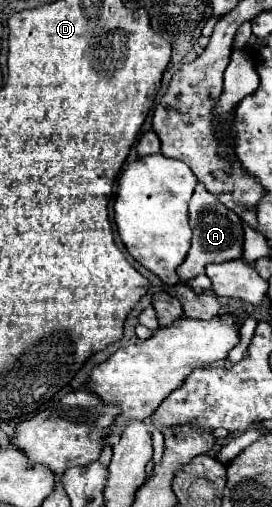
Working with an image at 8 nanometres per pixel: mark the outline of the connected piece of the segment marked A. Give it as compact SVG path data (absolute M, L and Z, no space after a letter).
M197 183L195 193L189 201L189 223L193 229L193 243L185 257L185 261L177 267L177 275L183 281L189 281L205 271L207 263L221 263L241 257L241 243L243 243L243 227L237 213L227 209L217 195L209 193L203 183Z

